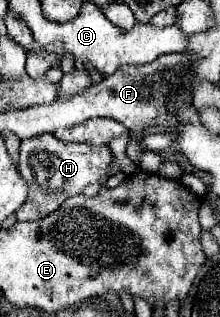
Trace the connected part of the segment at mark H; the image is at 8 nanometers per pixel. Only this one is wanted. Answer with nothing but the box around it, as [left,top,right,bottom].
[16,135,112,221]

